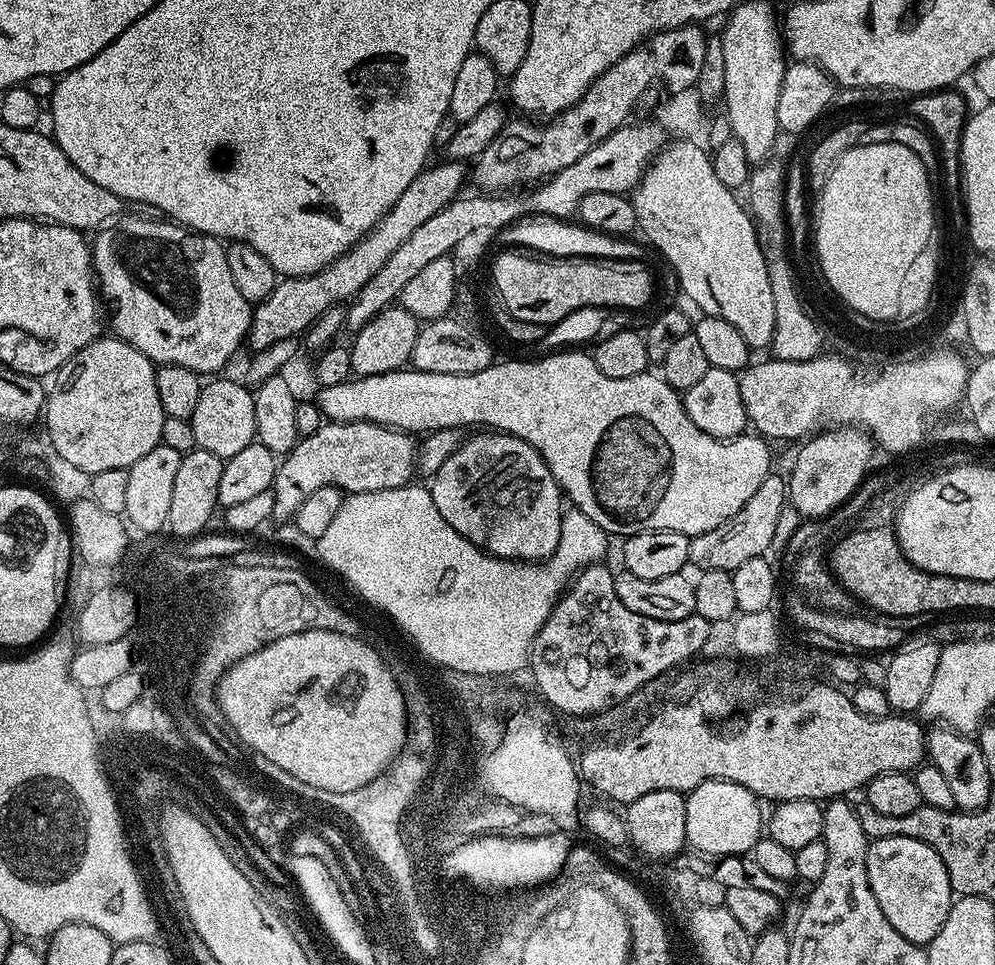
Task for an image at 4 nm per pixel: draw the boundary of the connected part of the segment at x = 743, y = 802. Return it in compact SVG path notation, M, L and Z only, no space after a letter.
M707 780L687 793L686 841L697 848L697 853L708 858L743 856L751 853L752 847L762 835L761 801L746 786L738 786L729 780Z

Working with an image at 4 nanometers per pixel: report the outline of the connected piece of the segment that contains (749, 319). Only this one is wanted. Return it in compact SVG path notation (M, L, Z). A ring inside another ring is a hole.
M679 139L672 143L661 148L659 156L649 164L631 193L639 231L644 231L643 239L668 259L669 266L680 279L681 290L701 308L704 316L730 322L730 326L746 338L749 349L767 349L775 334L775 308L767 264L756 237L756 224L749 209L736 201L737 193L722 186L718 174L714 174L711 155L705 149Z

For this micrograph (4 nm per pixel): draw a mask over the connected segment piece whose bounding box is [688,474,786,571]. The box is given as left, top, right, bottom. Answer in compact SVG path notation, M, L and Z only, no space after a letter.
M770 474L754 490L750 502L738 510L724 524L714 526L702 534L691 537L688 543L689 563L697 569L718 568L732 571L749 558L765 555L771 549L772 535L777 528L778 514L786 506L786 480L783 475Z

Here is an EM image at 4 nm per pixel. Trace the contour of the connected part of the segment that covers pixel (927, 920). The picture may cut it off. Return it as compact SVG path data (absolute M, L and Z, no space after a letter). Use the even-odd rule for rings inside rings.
M914 838L872 840L867 850L867 877L878 906L898 934L907 941L926 946L949 917L954 893L942 858L930 846Z

